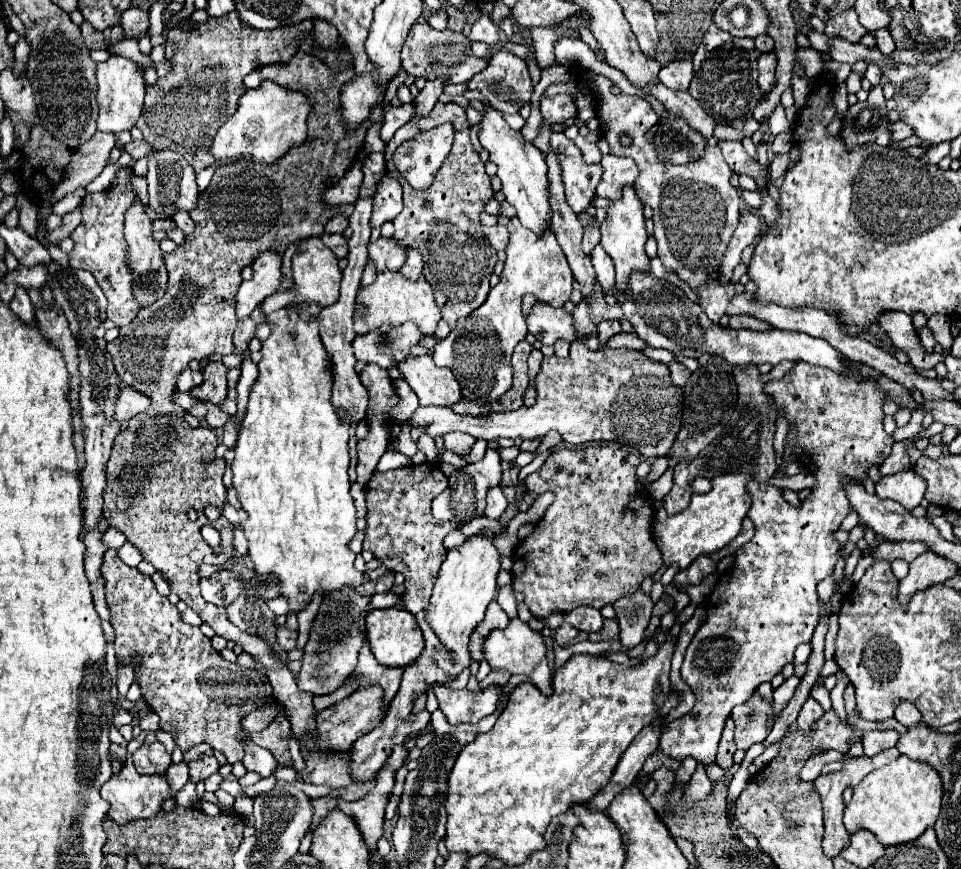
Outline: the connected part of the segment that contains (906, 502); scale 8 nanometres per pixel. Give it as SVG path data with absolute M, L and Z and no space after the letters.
M913 470L897 472L893 476L883 476L881 482L875 486L875 494L879 498L895 500L907 510L913 510L923 500L925 480L921 480Z

